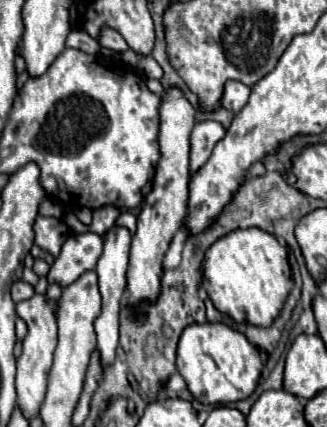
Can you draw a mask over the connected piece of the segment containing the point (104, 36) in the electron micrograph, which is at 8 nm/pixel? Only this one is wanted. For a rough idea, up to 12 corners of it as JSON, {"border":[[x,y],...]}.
{"border":[[105,27],[101,31],[101,47],[115,49],[119,53],[129,45],[115,29]]}

